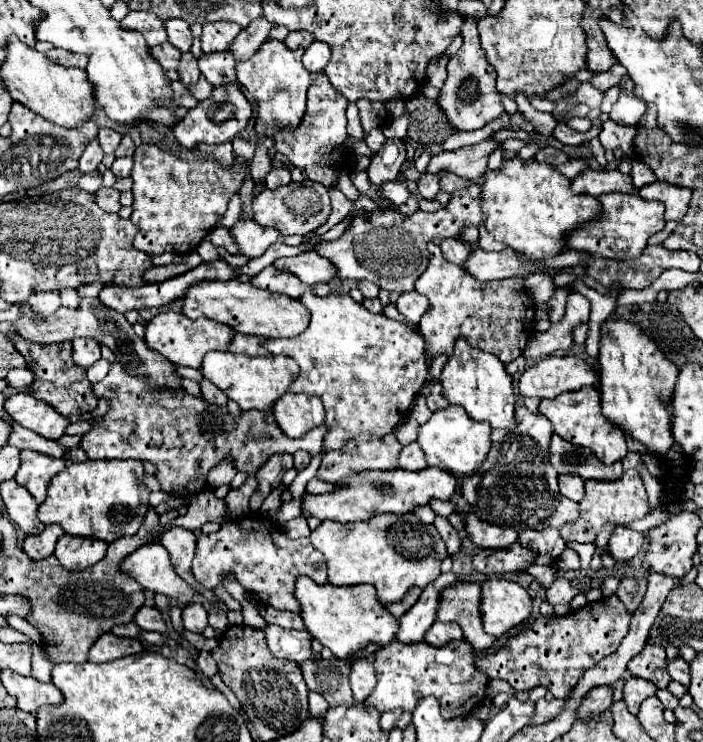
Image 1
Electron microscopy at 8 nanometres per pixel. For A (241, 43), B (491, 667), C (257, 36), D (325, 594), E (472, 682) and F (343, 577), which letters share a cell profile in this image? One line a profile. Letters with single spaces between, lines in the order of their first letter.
A C
B
D
E
F

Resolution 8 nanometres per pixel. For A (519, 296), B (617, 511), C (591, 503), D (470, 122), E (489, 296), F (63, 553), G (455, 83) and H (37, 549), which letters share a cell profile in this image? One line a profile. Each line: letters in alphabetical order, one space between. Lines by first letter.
A E
B C
D G
F
H

